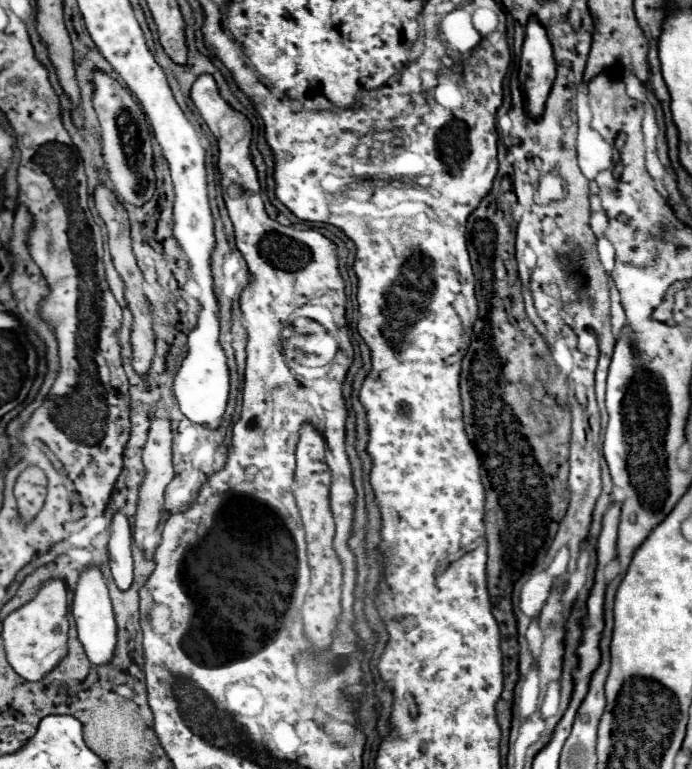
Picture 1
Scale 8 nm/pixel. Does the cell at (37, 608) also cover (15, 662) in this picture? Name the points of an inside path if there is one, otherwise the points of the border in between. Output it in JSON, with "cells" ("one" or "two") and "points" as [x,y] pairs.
{"cells":"one","points":[[27,636]]}

